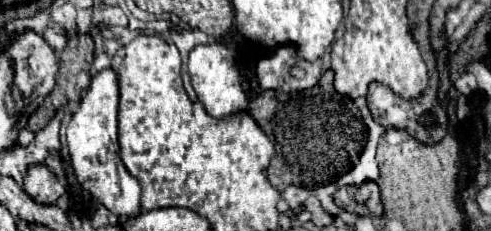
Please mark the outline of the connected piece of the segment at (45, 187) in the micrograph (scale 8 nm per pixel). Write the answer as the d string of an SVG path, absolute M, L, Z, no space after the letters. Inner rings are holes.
M39 164L39 166L31 168L31 172L27 172L27 180L25 180L23 188L37 204L55 204L65 194L65 186L43 164Z

